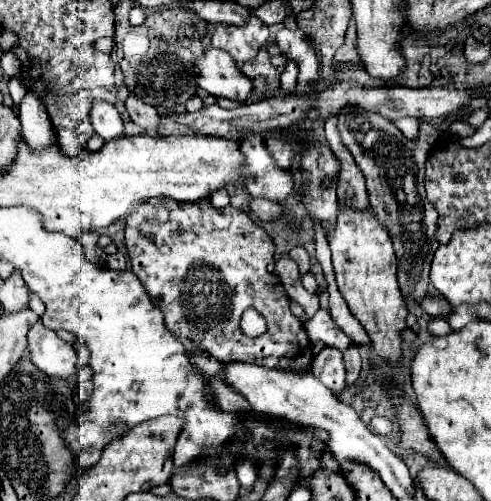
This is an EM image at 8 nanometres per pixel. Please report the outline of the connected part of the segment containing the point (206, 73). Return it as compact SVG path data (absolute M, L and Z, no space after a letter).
M207 49L201 59L197 59L197 73L199 87L209 95L245 103L253 93L253 85L249 83L249 79L241 75L229 53L221 49Z

